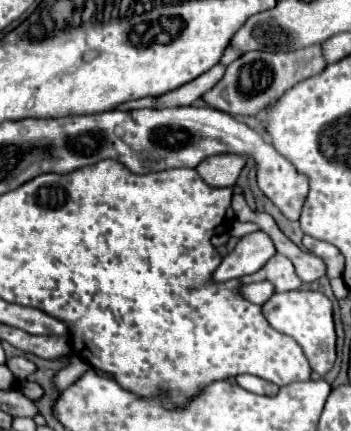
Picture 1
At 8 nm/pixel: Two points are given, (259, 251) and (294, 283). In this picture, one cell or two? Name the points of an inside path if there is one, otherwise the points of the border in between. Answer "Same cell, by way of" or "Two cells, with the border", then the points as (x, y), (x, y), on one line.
Two cells, with the border (239, 278), (245, 277), (246, 275), (251, 275), (252, 273), (256, 273), (256, 271), (259, 271), (274, 255), (276, 255), (277, 252)

